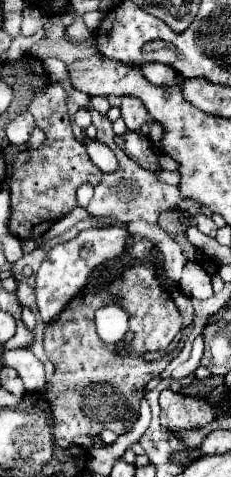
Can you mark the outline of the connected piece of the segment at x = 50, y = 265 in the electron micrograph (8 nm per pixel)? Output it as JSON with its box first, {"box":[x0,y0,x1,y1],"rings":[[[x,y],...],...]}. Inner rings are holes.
{"box":[35,226,129,324],"rings":[[[111,226],[109,228],[91,228],[91,230],[79,232],[73,240],[57,244],[55,248],[51,248],[47,252],[47,258],[43,260],[43,264],[39,266],[39,270],[35,274],[37,276],[37,282],[35,282],[37,308],[39,308],[39,316],[45,324],[49,324],[53,318],[57,318],[57,314],[61,314],[61,310],[65,310],[69,300],[79,290],[85,288],[87,278],[91,276],[91,272],[95,268],[99,268],[107,260],[123,254],[127,236],[129,236],[127,228],[117,228],[117,226],[113,226],[113,228]]]}

